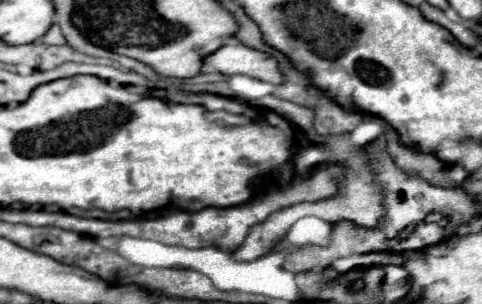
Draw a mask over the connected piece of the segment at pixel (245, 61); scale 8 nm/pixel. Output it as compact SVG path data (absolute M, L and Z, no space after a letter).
M229 38L215 54L205 58L203 66L205 66L205 72L215 70L215 72L221 72L227 76L245 74L245 76L265 80L271 84L285 82L281 68L277 64L277 58L273 58L267 52L245 46L237 38Z

